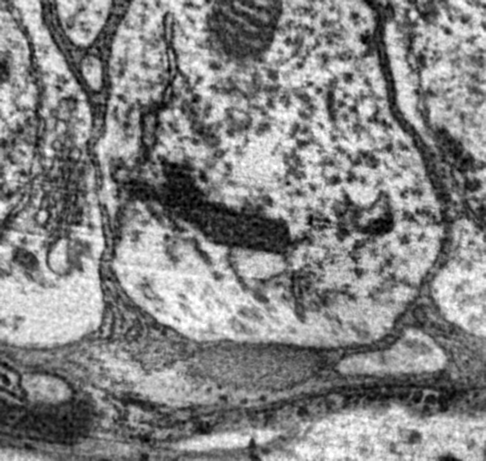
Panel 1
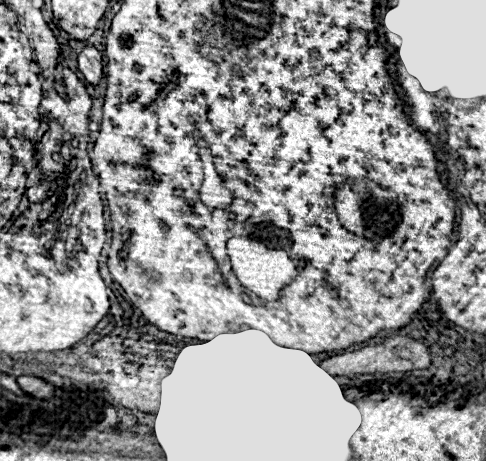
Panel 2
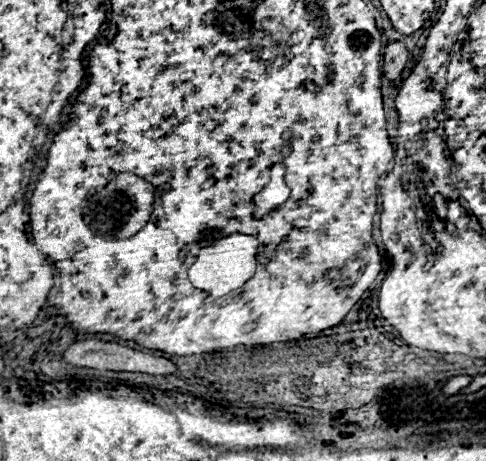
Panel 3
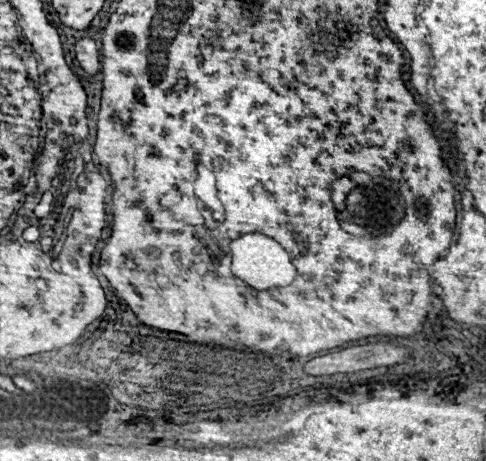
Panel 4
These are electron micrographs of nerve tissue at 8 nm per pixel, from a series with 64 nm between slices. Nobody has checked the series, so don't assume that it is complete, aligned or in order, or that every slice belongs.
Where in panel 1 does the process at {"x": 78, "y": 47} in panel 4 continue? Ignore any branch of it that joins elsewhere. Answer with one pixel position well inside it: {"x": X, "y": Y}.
{"x": 91, "y": 70}

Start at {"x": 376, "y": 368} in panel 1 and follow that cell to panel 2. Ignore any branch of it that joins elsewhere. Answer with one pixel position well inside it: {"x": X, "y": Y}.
{"x": 398, "y": 354}

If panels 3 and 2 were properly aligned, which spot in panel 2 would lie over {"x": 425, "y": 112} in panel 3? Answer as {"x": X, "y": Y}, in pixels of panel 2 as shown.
{"x": 60, "y": 112}

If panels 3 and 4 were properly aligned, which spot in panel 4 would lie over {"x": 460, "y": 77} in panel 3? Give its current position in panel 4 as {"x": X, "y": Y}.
{"x": 25, "y": 77}

